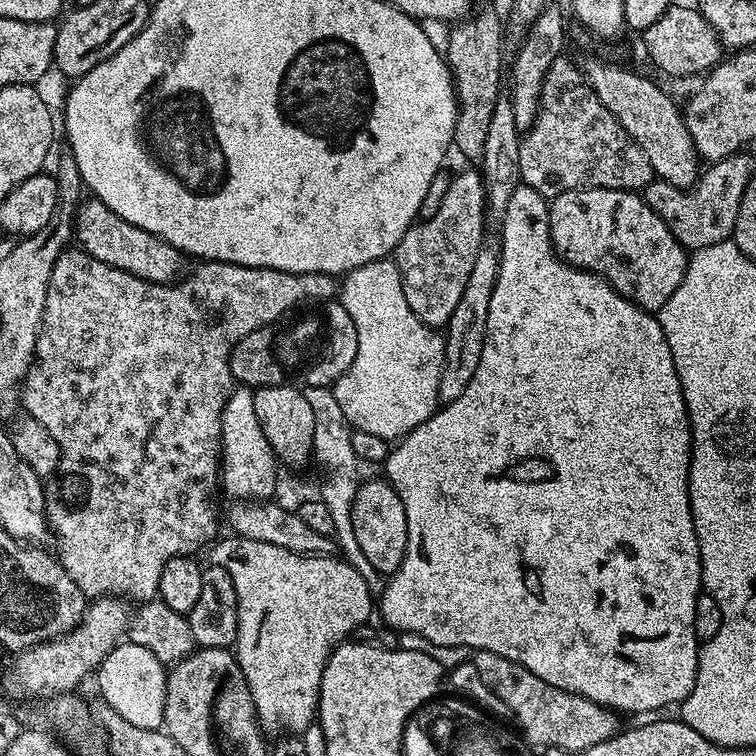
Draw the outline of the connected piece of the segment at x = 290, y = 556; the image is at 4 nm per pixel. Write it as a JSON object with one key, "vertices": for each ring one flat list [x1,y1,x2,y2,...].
{"vertices":[[235,534,229,535,229,540,217,539,211,545,211,563,217,568,224,568,230,574,234,582,234,590,238,594,238,634,234,645,234,655,240,664,240,673,248,679,248,689,252,695,252,701,256,707,256,719,265,733,271,734,301,734,306,728,314,723,318,716,318,705,320,703,320,683,322,682,322,670,330,658,332,651,339,644,345,643,348,636,369,623,374,616,374,592,368,589,368,580,347,559,336,560,335,555,306,556,303,552,291,552,282,550,282,546,270,546,270,542,258,542,257,540,245,540]]}

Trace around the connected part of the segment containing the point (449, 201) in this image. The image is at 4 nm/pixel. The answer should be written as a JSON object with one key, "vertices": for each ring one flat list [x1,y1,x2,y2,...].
{"vertices":[[457,171,450,190,446,190,446,198,442,198,442,206,438,206,429,220,413,223,398,242,394,259,402,278,402,294,406,294,410,310,414,310,424,324,437,330,447,325,454,306,458,306,458,298,462,298,462,290,466,290,485,231,484,177,479,171]]}

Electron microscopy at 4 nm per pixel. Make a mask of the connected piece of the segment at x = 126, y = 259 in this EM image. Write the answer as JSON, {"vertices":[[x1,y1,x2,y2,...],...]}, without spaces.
{"vertices":[[95,198,85,199,81,203,76,215,74,236,77,241,80,239,79,247,88,255,98,258,98,262,106,262,118,270,126,270,155,284,171,284,181,279,185,271,186,256,179,248,126,222,118,214,114,214,110,206]]}

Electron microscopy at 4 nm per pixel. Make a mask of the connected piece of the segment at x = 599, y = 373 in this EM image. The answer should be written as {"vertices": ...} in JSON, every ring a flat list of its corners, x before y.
{"vertices":[[521,183,521,184,519,184,519,185,518,185,518,186,517,186,517,187,516,187,516,189,515,189,515,190,514,190,514,195,513,195,513,196,512,196,512,197,511,197,511,198,510,198,510,202,506,202,506,210,505,210,505,211,504,211,504,219,503,219,503,221,502,221,502,223,501,223,501,224,500,224,500,225,499,225,499,228,498,228,498,231,499,231,499,234,500,234,500,269,499,269,499,270,498,270,498,278,497,278,497,279,496,279,496,285,495,285,495,286,494,286,494,294,490,294,490,314,489,314,489,315,488,315,488,317,487,317,487,318,486,318,486,338,485,338,485,339,484,339,484,345,483,345,483,346,482,346,482,358,481,358,481,359,480,359,480,361,479,361,479,362,478,362,478,370,474,370,474,378,470,378,470,386,466,386,466,390,462,390,462,394,458,394,458,398,454,398,454,399,453,399,453,400,450,400,450,401,447,401,447,403,445,403,445,404,444,404,444,405,443,405,443,406,440,406,440,407,437,407,437,409,436,409,436,412,435,412,435,413,434,413,434,414,433,414,433,416,431,416,431,417,430,417,430,419,429,419,429,420,427,420,427,421,426,421,426,422,422,422,422,426,418,426,418,427,417,427,417,428,415,428,415,429,414,429,414,430,413,430,413,431,412,431,412,432,409,432,409,433,408,433,408,435,407,435,407,436,405,436,405,437,403,437,403,439,401,439,401,440,400,440,400,441,399,441,399,443,397,443,397,444,396,444,396,445,395,445,395,447,393,447,393,448,392,448,392,449,391,449,391,451,389,451,389,453,388,453,388,459,387,459,387,460,385,460,385,461,383,461,383,464,382,464,382,469,383,469,383,468,384,468,384,472,385,472,385,473,384,473,384,472,383,472,383,475,384,475,384,476,385,476,385,477,386,477,386,479,387,479,387,481,388,481,388,483,389,483,389,484,391,484,391,485,392,485,392,489,393,489,393,490,395,490,395,491,396,491,396,493,397,493,397,494,398,494,398,498,402,498,402,506,403,506,403,507,404,507,404,509,405,509,405,510,406,510,406,522,407,522,407,523,408,523,408,549,407,549,407,550,406,550,406,554,405,554,405,555,404,555,404,557,403,557,403,558,402,558,402,562,401,562,401,563,400,563,400,565,399,565,399,566,398,566,398,570,397,570,397,571,396,571,396,572,394,572,394,573,391,573,391,575,389,575,389,576,388,576,388,577,387,577,387,580,388,580,388,585,386,585,386,586,385,586,385,588,384,588,384,593,382,593,382,594,381,594,381,596,380,596,380,593,379,593,379,596,378,596,378,616,381,616,381,618,382,618,382,619,384,619,384,620,381,620,381,621,383,621,383,623,384,623,384,624,385,624,385,625,387,625,387,627,389,627,389,628,391,628,391,629,393,629,393,630,395,630,395,631,396,631,396,632,397,632,397,633,401,633,401,632,413,632,413,633,414,633,414,634,420,634,420,635,421,635,421,636,423,636,423,637,424,637,424,638,426,638,426,639,429,639,429,640,430,640,430,642,432,642,432,643,434,643,434,644,437,644,437,645,438,645,438,646,466,646,466,647,470,647,470,648,472,648,472,649,473,649,473,650,475,650,475,651,476,651,476,652,493,652,493,653,494,653,494,654,498,654,498,655,499,655,499,656,501,656,501,657,502,657,502,658,510,658,510,662,518,662,518,666,526,666,526,670,530,670,530,674,538,674,538,678,542,678,542,682,550,682,550,686,558,686,558,687,559,687,559,688,561,688,561,689,562,689,562,690,566,690,566,691,567,691,567,692,573,692,573,693,574,693,574,694,578,694,578,695,579,695,579,696,581,696,581,697,582,697,582,698,590,698,590,702,598,702,598,703,599,703,599,704,601,704,601,705,602,705,602,706,603,706,603,707,604,707,604,708,610,708,610,709,612,709,612,711,613,711,613,712,615,712,615,713,617,713,617,714,625,714,625,713,624,713,624,712,652,712,652,713,648,713,648,714,656,714,656,713,659,713,659,712,656,712,656,711,658,711,658,710,659,710,659,708,664,708,664,707,666,707,666,706,667,706,667,704,673,704,673,706,676,706,676,705,679,705,679,704,680,704,680,703,681,703,681,702,682,702,682,701,683,701,683,700,684,700,684,699,685,699,685,698,686,698,686,697,687,697,687,696,688,696,688,695,689,695,689,694,690,694,690,690,694,690,694,682,695,682,695,681,696,681,696,675,697,675,697,674,698,674,698,658,699,658,699,657,700,657,700,650,699,650,699,647,698,647,698,641,697,641,697,639,696,639,696,635,695,635,695,634,694,634,694,606,695,606,695,605,696,605,696,600,697,600,697,598,699,598,699,596,700,596,700,595,702,595,702,581,701,581,701,579,700,579,700,547,699,547,699,546,698,546,698,538,697,538,697,537,696,537,696,531,695,531,695,530,694,530,694,518,693,518,693,517,692,517,692,507,691,507,691,506,690,506,690,494,689,494,689,493,688,493,688,475,689,475,689,474,690,474,690,462,691,462,691,461,692,461,692,424,691,424,691,423,690,423,690,422,689,422,689,420,688,420,688,411,687,411,687,410,686,410,686,402,685,402,685,401,684,401,684,395,683,395,683,394,682,394,682,386,681,386,681,385,680,385,680,379,679,379,679,378,678,378,678,370,677,370,677,369,676,369,676,367,675,367,675,366,674,366,674,358,673,358,673,357,672,357,672,355,671,355,671,354,670,354,670,346,666,346,666,334,662,334,662,326,661,326,661,325,660,325,660,321,659,321,659,319,657,319,657,317,656,317,656,316,655,316,655,315,653,315,653,313,651,313,651,312,647,312,647,311,646,311,646,310,645,310,645,309,644,309,644,308,639,308,639,306,638,306,638,305,637,305,637,304,635,304,635,302,634,302,634,301,632,301,632,300,628,300,628,299,626,299,626,298,625,298,625,296,623,296,623,295,622,295,622,294,618,294,618,290,614,290,614,286,610,286,610,285,609,285,609,284,608,284,608,283,607,283,607,282,605,282,605,281,604,281,604,279,602,279,602,278,601,278,601,276,597,276,597,275,596,275,596,273,594,273,594,272,584,272,584,271,582,271,582,269,580,269,580,268,573,268,573,267,572,267,572,265,571,265,571,264,568,264,568,263,567,263,567,262,565,262,565,260,561,260,561,258,560,258,560,255,558,255,558,254,557,254,557,253,556,253,556,249,555,249,555,248,553,248,553,246,552,246,552,239,551,239,551,238,550,238,550,222,549,222,549,221,548,221,548,205,549,205,549,201,548,201,548,200,547,200,547,199,546,199,546,198,545,198,545,197,544,197,544,196,543,196,543,195,542,195,542,194,541,194,541,192,539,192,539,191,538,191,538,190,534,190,534,189,533,189,533,188,531,188,531,187,530,187,530,186,526,186,526,185,525,185,525,184,524,184,524,183]]}

